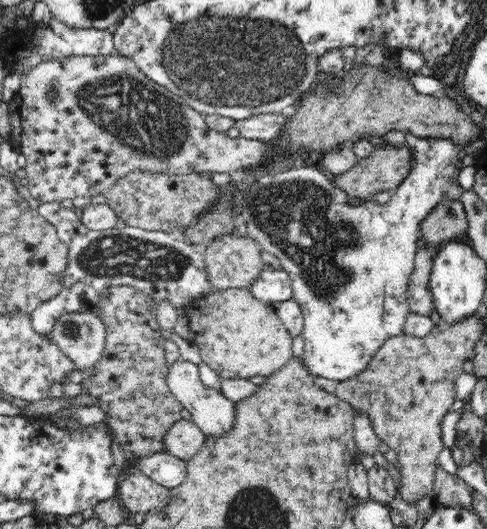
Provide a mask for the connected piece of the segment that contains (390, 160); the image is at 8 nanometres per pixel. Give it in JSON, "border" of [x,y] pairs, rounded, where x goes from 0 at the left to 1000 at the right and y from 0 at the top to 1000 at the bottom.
{"border":[[[791,268],[776,270],[776,280],[760,297],[739,302],[729,316],[717,319],[710,327],[686,331],[680,344],[690,355],[710,363],[715,386],[733,389],[756,380],[766,384],[772,365],[782,361],[805,363],[830,342],[830,335],[842,323],[844,301],[846,285],[834,272],[825,282],[809,282]]]}

